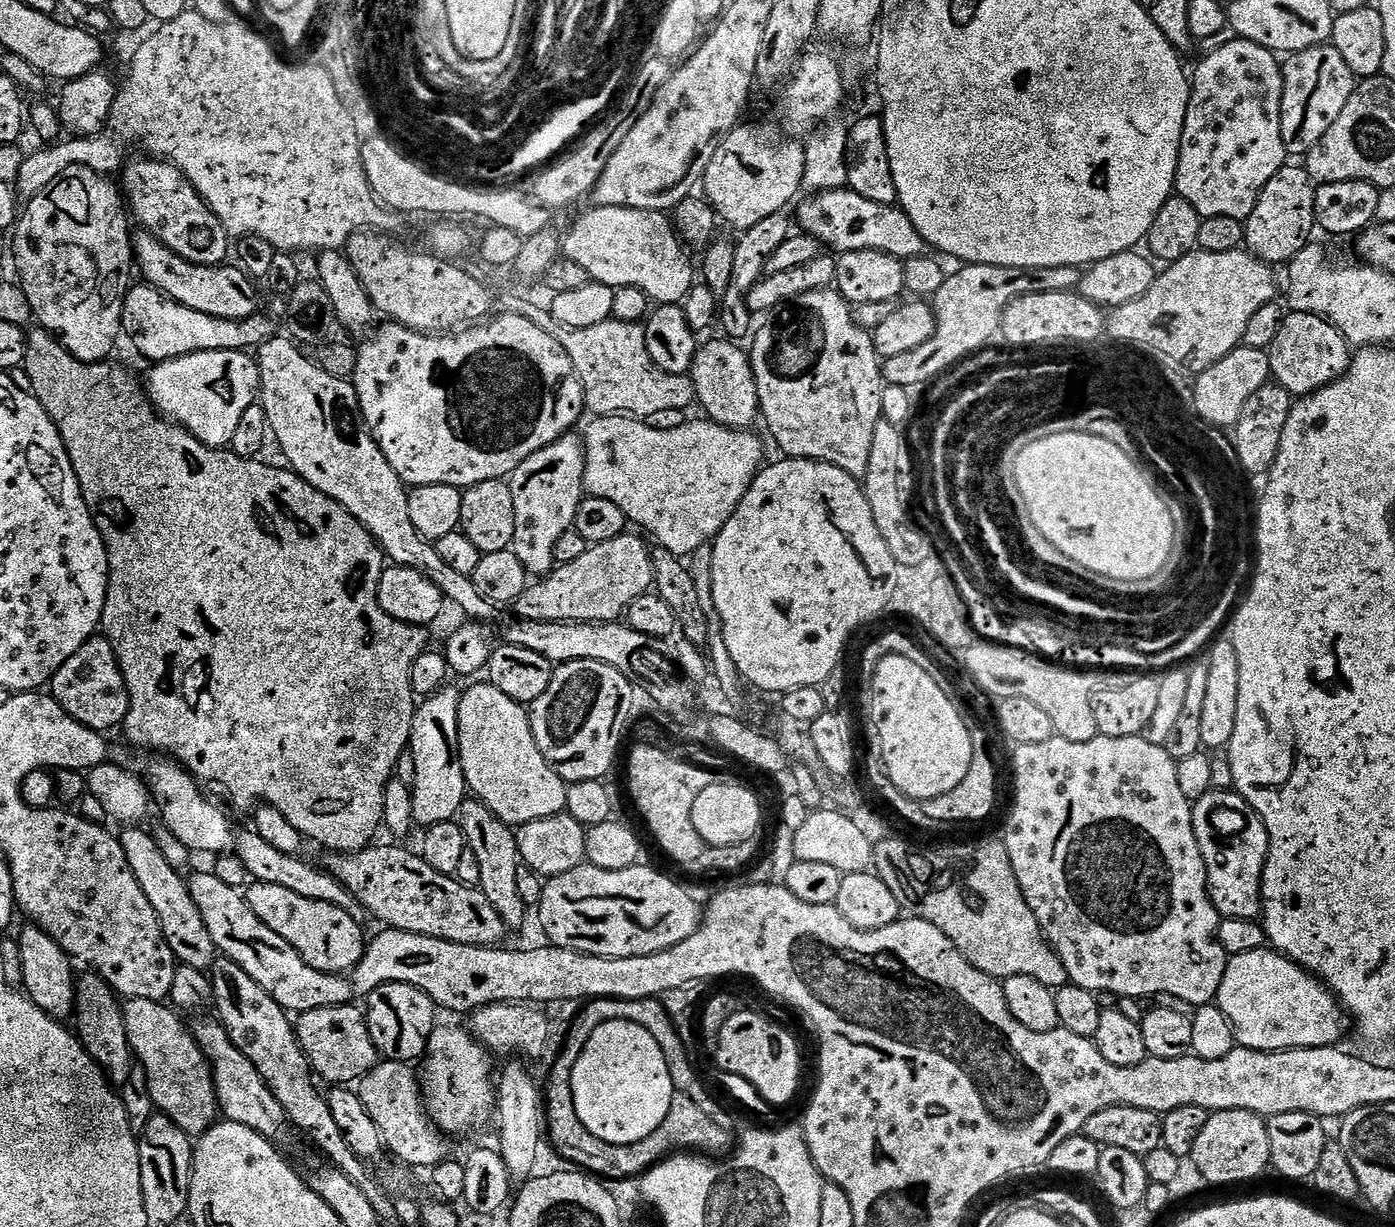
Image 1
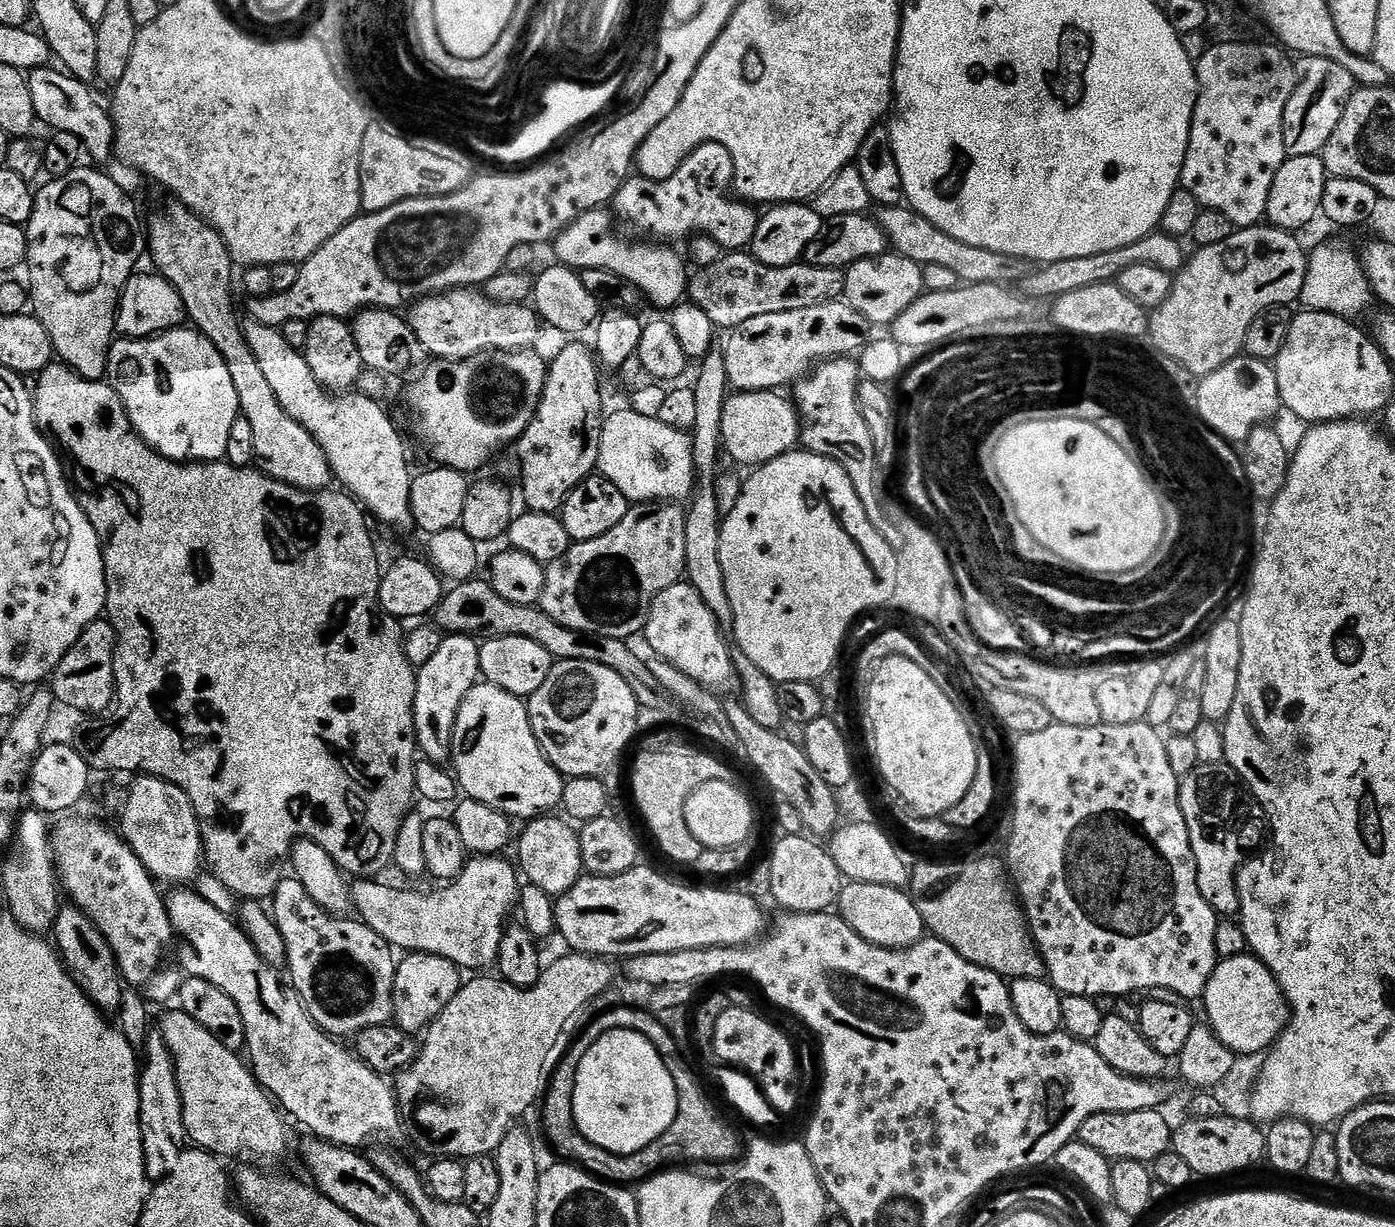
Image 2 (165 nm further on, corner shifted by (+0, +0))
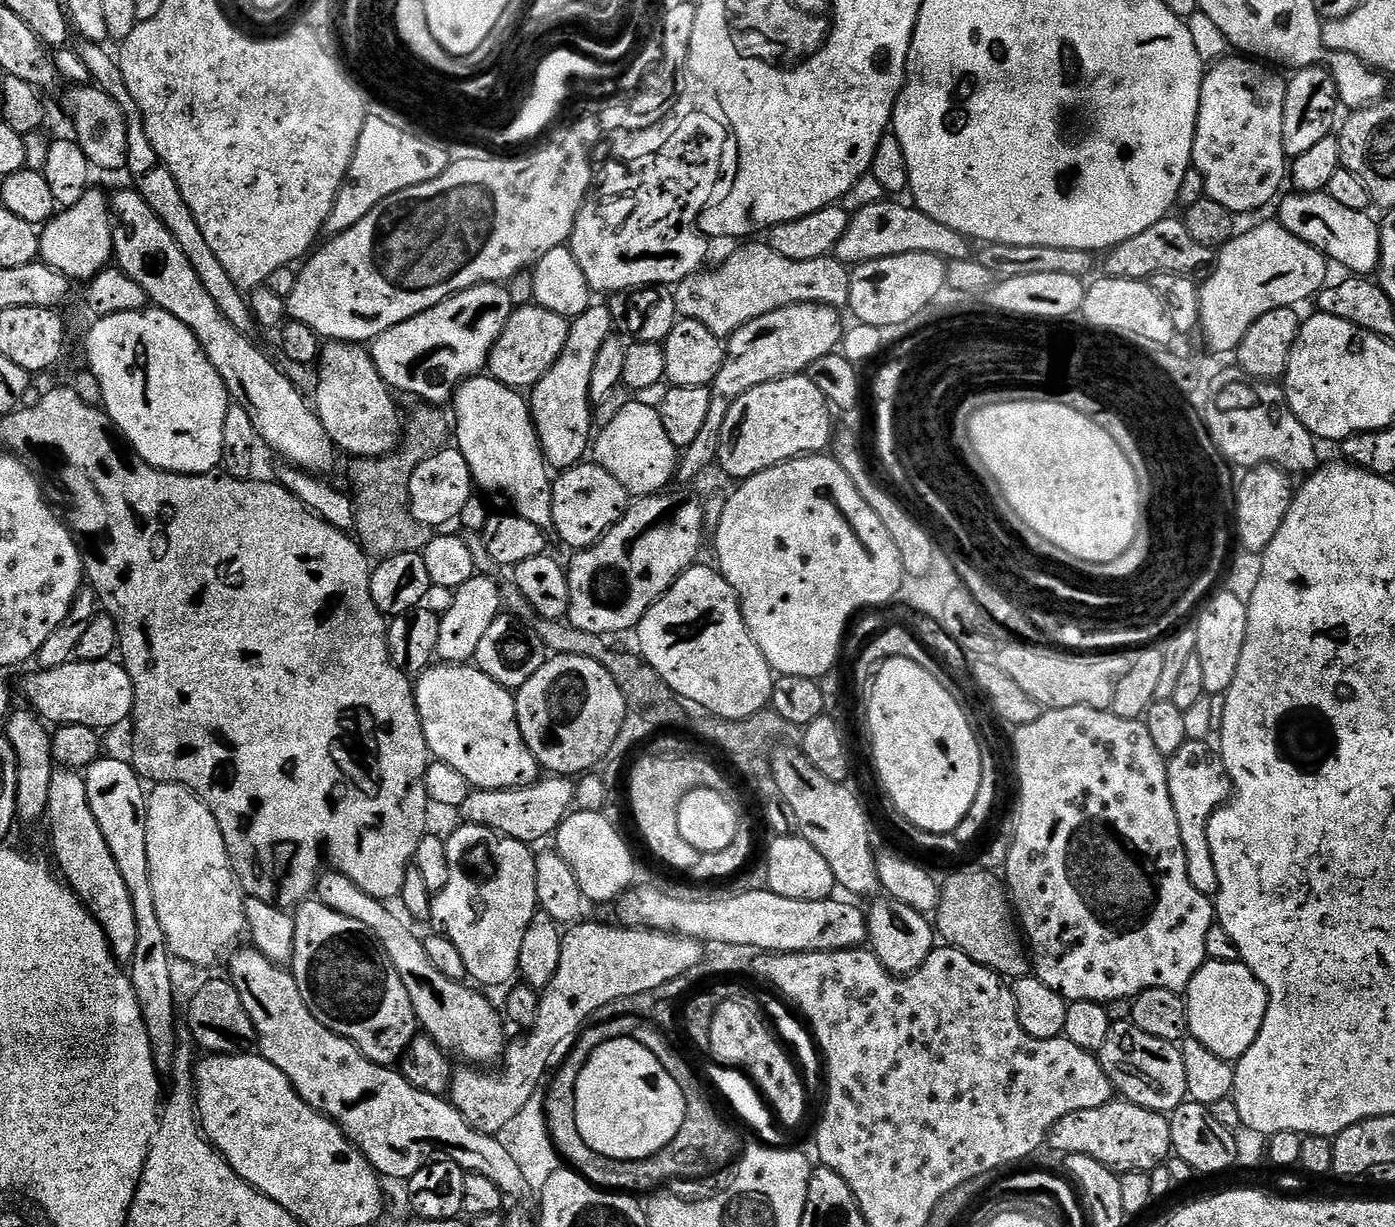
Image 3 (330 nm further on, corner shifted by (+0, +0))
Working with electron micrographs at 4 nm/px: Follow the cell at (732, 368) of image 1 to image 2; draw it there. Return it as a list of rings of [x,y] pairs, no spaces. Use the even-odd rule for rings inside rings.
[[[779,391],[739,392],[729,395],[722,410],[722,448],[740,464],[759,466],[793,451],[802,440],[802,421],[791,399]]]

